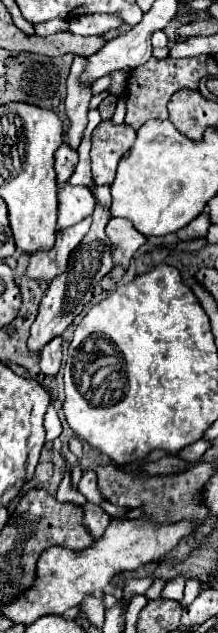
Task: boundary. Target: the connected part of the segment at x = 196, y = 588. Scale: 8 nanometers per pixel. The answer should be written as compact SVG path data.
M188 578L186 580L186 588L184 588L184 598L180 600L180 604L188 606L198 594L200 594L200 582L198 582L198 578Z

